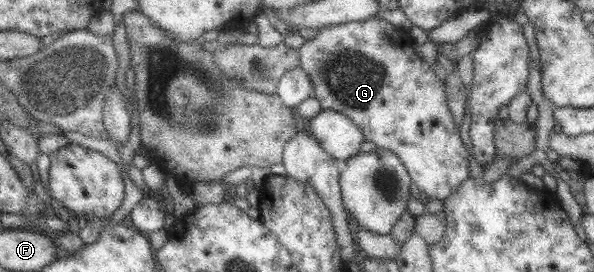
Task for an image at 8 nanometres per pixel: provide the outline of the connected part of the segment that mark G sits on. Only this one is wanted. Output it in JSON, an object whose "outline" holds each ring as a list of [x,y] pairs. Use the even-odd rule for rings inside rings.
{"outline":[[[382,18],[324,26],[315,38],[300,48],[301,66],[312,76],[316,85],[315,95],[322,109],[336,109],[352,117],[367,133],[368,141],[400,155],[419,191],[424,191],[428,198],[445,200],[469,178],[470,154],[460,137],[459,126],[451,114],[450,105],[446,105],[444,83],[436,77],[434,71],[428,71],[424,61],[418,57],[412,59],[414,51],[408,45],[410,41],[413,38],[406,33],[406,29],[396,27]]]}

